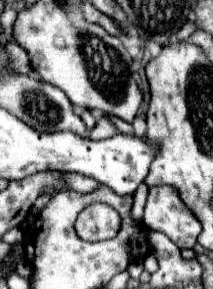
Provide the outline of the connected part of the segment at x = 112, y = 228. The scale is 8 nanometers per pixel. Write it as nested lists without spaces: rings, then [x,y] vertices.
[[[92,204],[84,208],[76,220],[76,232],[84,241],[97,242],[116,236],[121,226],[121,218],[107,204]]]

